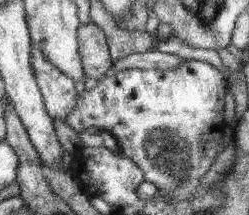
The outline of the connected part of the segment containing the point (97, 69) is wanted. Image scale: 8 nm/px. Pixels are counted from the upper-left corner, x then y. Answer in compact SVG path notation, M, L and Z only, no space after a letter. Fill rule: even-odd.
M92 21L87 25L81 24L77 35L84 75L99 80L112 72L113 59L103 29Z

